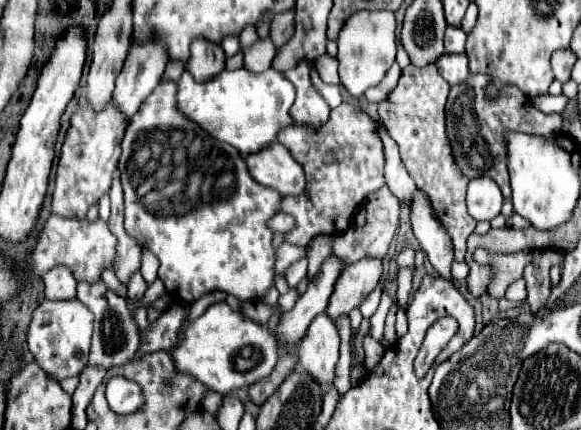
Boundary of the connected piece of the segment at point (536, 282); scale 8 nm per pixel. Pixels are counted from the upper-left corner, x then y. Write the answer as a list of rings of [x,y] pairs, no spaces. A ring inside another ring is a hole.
[[[534,251],[534,261],[524,269],[524,281],[528,289],[526,303],[536,311],[550,295],[550,267],[560,265],[564,255],[560,251]]]

